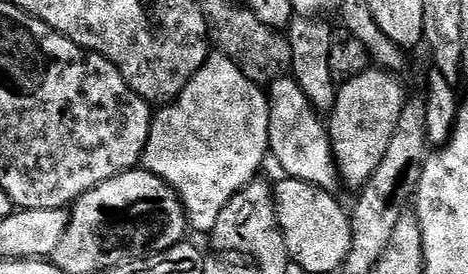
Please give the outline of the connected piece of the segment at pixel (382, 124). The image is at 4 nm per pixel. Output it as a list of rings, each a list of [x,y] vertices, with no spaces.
[[[368,70],[338,85],[335,105],[329,114],[331,153],[335,155],[340,181],[352,190],[363,188],[373,178],[373,170],[385,158],[389,138],[393,138],[393,130],[403,113],[403,88],[395,80],[398,79],[392,73]]]

